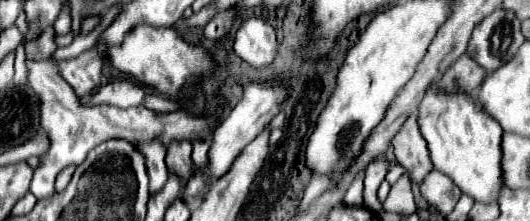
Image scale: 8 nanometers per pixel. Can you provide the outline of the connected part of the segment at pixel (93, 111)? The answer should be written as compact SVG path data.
M47 58L41 62L31 62L27 60L29 68L29 86L37 92L39 98L39 108L41 108L41 126L49 134L51 140L51 150L49 154L41 160L39 168L33 174L31 180L31 192L41 200L49 198L55 192L55 176L61 172L65 166L75 164L79 166L87 152L93 150L97 144L109 140L109 138L123 138L123 140L137 140L145 142L151 138L159 138L165 146L171 140L195 140L195 138L205 138L213 130L213 120L211 118L195 118L187 112L171 112L171 114L153 114L145 108L115 108L115 106L91 106L85 108L77 96L73 96L73 88L59 76L57 64Z

